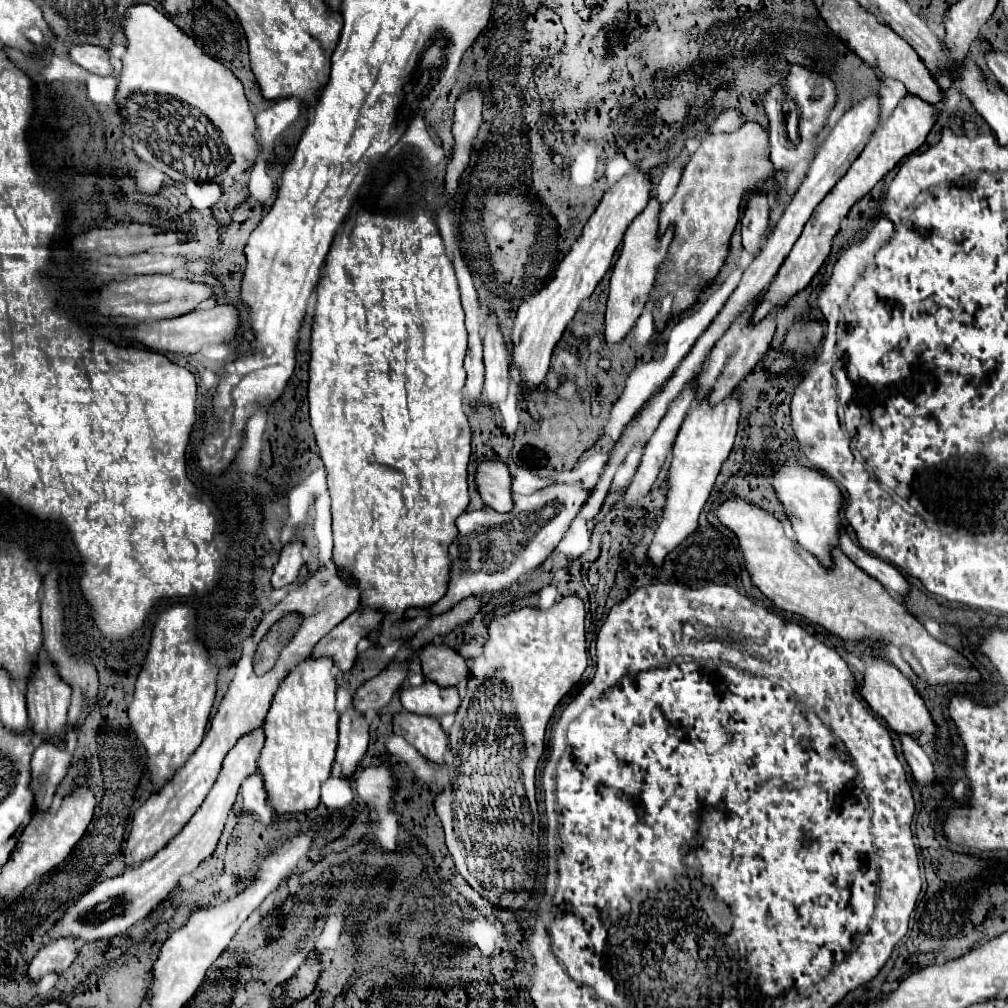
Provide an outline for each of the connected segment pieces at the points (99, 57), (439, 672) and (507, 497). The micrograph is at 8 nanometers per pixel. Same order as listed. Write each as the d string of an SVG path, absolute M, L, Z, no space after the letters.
M73 46L71 48L71 60L93 74L105 74L105 76L117 76L119 70L111 64L109 50L103 46Z
M429 644L423 650L417 652L421 662L423 662L423 674L431 682L449 688L449 686L459 686L461 680L469 680L471 672L463 660L461 654L451 650L445 644Z
M481 462L477 466L477 486L487 508L505 514L515 506L511 490L511 472L503 462Z

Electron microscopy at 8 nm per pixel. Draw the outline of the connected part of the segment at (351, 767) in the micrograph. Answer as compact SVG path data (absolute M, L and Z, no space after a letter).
M349 706L339 720L339 746L337 762L341 766L341 778L351 778L365 758L369 744L369 722Z

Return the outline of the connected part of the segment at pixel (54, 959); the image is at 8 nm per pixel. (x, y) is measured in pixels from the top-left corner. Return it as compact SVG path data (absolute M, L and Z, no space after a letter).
M59 938L59 940L53 940L51 944L43 946L39 950L39 954L31 960L31 964L27 968L27 978L33 984L37 984L49 972L57 972L57 974L65 972L77 956L77 948L73 942L75 942L75 938Z

